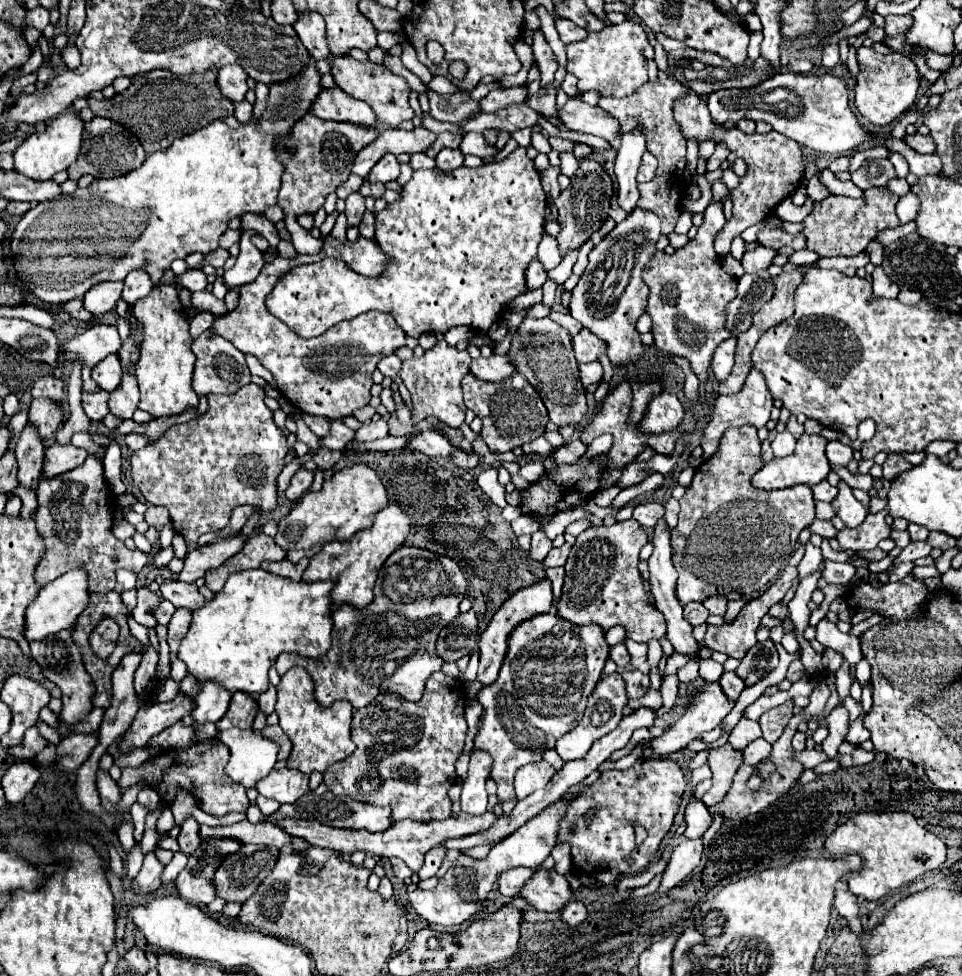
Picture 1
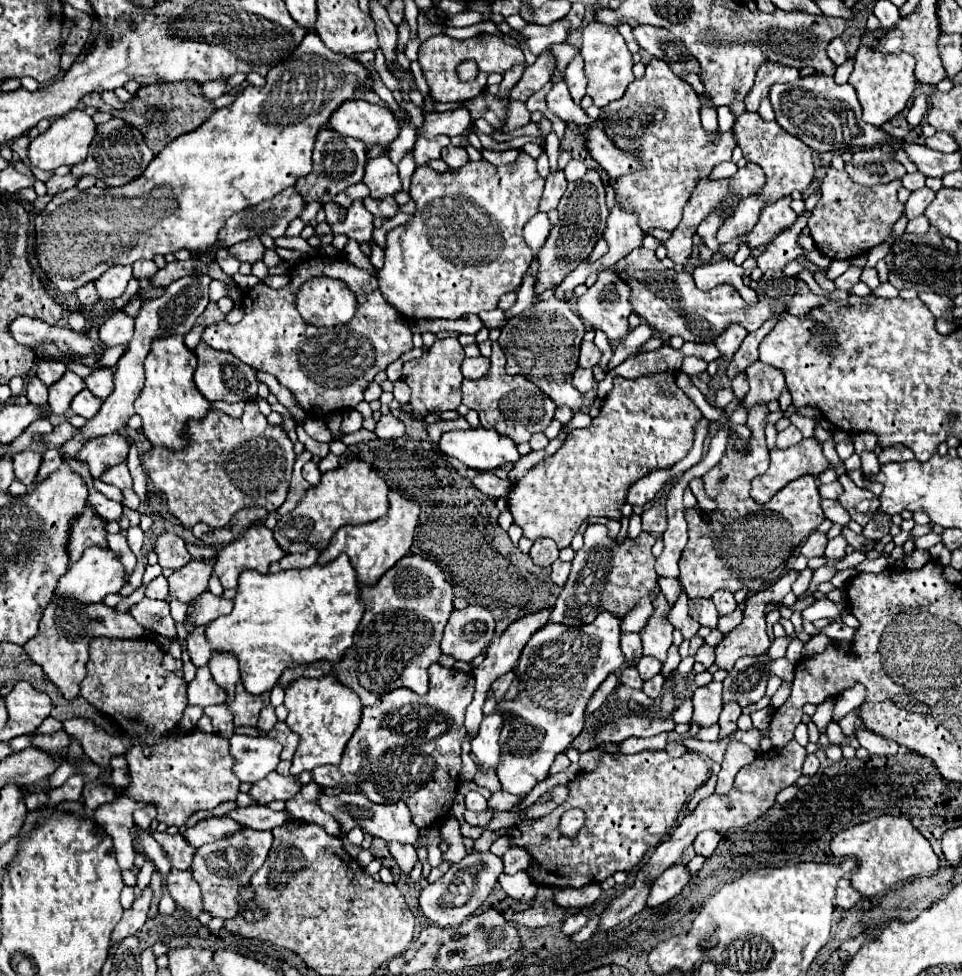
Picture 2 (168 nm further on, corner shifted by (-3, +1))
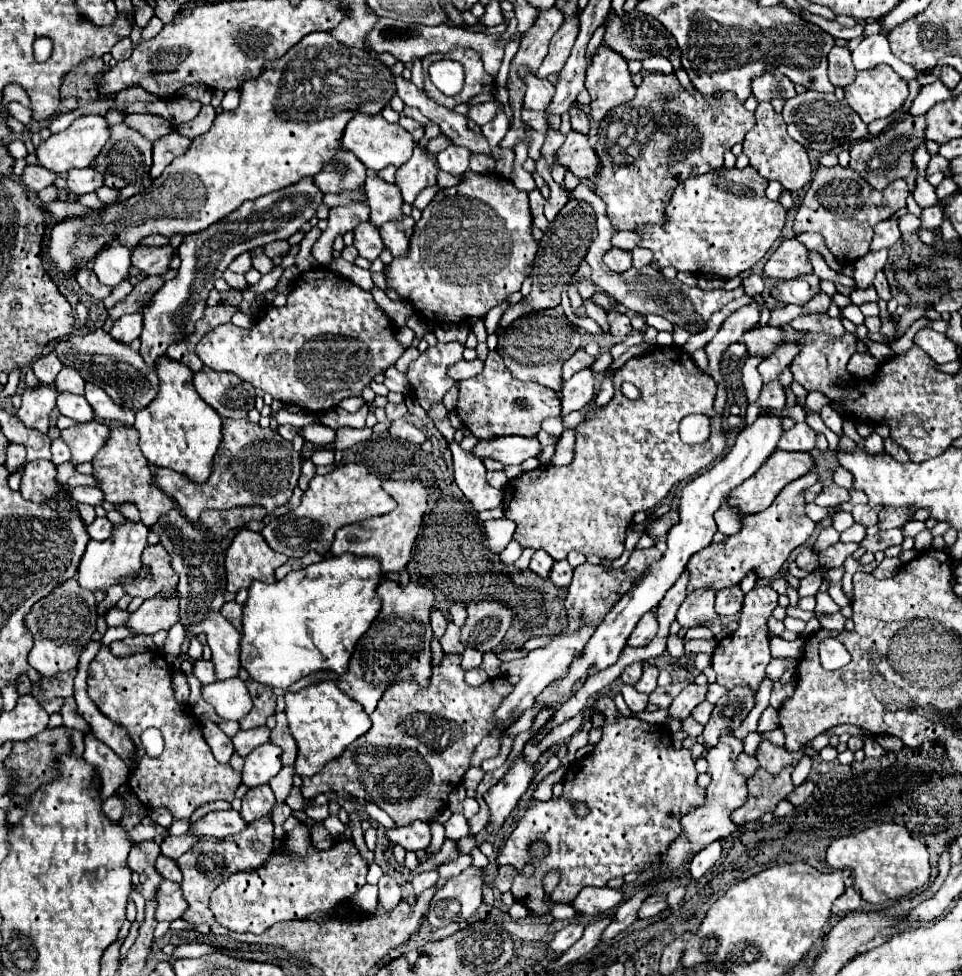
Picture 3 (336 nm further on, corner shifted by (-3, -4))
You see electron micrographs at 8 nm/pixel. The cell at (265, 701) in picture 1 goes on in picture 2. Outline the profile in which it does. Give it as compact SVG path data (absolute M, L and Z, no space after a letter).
M267 705L263 711L261 711L261 717L259 717L259 723L257 723L257 729L261 733L267 733L273 725L277 723L277 717L275 717L275 709L271 705Z

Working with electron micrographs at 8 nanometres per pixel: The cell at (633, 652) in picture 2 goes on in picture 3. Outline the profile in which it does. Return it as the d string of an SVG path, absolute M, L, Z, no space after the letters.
M649 612L639 620L639 624L635 626L633 634L629 636L627 640L627 646L633 646L633 648L639 648L639 646L647 646L657 634L657 618L651 616Z

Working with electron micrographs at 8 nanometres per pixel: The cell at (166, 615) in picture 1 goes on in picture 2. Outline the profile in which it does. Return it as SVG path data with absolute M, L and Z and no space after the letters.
M208 666L197 669L195 679L189 683L187 697L189 697L189 705L201 705L201 707L225 703L225 691L213 681Z

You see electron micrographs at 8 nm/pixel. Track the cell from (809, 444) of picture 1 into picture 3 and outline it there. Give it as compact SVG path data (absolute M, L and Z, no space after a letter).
M775 450L765 462L763 466L741 486L737 486L731 496L727 498L727 504L731 508L737 508L741 514L757 514L765 508L769 508L773 504L773 500L777 498L777 494L793 480L797 480L799 476L805 476L809 470L813 470L815 466L815 458L809 452L783 452L783 450Z

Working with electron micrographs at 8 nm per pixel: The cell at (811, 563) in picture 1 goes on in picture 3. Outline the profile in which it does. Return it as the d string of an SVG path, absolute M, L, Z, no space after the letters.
M825 528L825 530L821 530L819 532L819 536L817 536L817 542L813 544L813 552L823 552L823 550L827 550L829 546L833 546L835 542L839 542L839 534L833 530L833 528Z

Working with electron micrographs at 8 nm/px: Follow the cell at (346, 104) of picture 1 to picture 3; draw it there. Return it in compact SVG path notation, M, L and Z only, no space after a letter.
M355 112L355 116L349 120L345 132L343 132L343 138L341 138L341 144L351 150L369 170L383 170L385 166L395 166L399 168L401 164L405 164L409 158L411 158L411 152L413 152L413 138L411 134L401 128L399 124L391 124L387 122L381 114L363 114L363 112Z

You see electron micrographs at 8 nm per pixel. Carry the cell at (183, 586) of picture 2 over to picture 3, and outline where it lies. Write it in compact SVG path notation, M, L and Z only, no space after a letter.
M173 588L169 594L153 596L141 604L127 620L127 626L139 634L155 634L157 630L169 630L179 622L179 592Z

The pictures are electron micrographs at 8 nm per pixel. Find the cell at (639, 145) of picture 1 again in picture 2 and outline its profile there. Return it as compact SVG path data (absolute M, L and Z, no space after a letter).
M615 205L607 217L603 239L609 245L609 251L603 257L607 257L607 265L615 265L635 247L641 247L643 231L637 225L637 217L633 213L623 211L621 205Z

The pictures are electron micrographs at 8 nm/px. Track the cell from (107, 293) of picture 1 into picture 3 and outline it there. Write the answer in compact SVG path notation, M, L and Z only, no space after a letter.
M117 240L107 244L93 262L93 272L97 274L99 282L109 288L115 288L123 280L127 280L129 268L131 268L131 252Z

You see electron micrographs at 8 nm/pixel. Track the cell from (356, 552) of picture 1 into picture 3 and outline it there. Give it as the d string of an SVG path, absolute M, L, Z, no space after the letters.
M385 480L383 490L397 500L397 508L381 518L369 518L369 520L339 528L335 532L335 542L331 546L331 554L339 556L341 552L351 552L355 556L377 558L381 564L381 572L391 574L391 572L399 572L401 568L405 568L411 558L411 550L413 550L415 538L419 534L423 514L427 510L427 492L419 480L413 480L413 482Z

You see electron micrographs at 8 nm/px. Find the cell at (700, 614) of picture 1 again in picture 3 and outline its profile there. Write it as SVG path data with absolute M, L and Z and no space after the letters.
M699 590L685 598L681 608L677 610L677 622L681 628L697 628L705 626L713 634L719 634L723 630L723 618L715 612L715 594L711 590Z

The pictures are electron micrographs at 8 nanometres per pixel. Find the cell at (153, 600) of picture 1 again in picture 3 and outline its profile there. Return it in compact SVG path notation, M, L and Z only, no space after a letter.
M113 608L107 612L107 626L123 626L129 620L129 612L127 610L119 610Z

